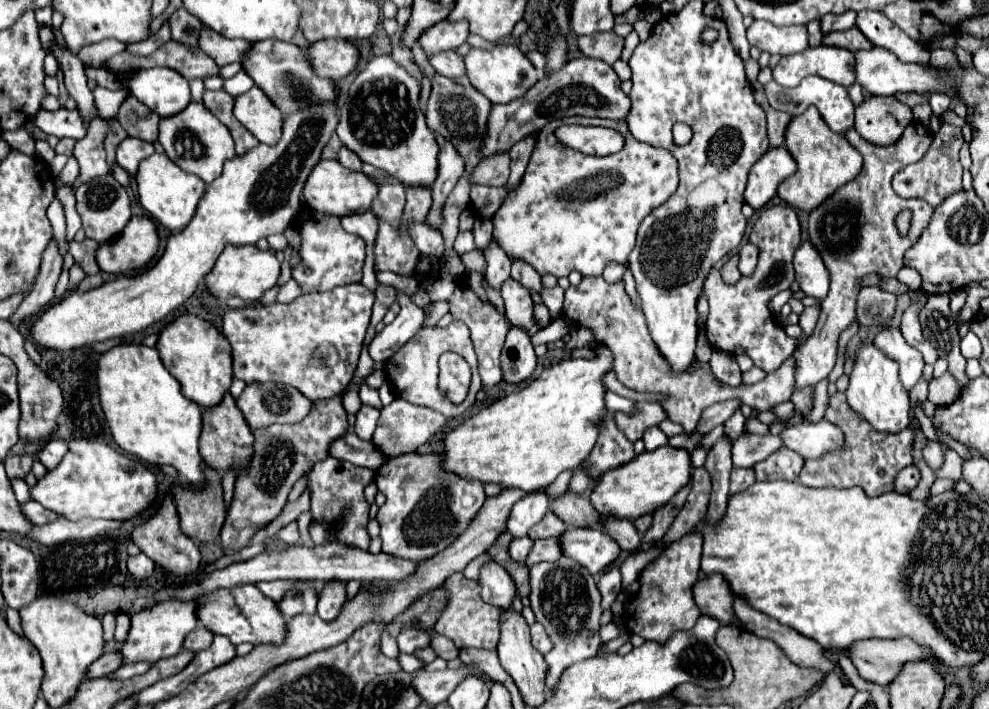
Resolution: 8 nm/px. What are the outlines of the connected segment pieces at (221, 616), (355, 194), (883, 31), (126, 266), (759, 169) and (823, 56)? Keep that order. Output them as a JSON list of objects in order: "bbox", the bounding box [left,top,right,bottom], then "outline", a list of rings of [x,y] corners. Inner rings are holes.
[{"bbox":[196,583,286,645],"outline":[[[250,583],[232,589],[216,589],[212,593],[202,595],[196,601],[196,615],[208,631],[212,631],[214,635],[228,637],[232,645],[240,645],[240,643],[260,645],[260,643],[276,643],[284,639],[286,619],[276,609],[276,603],[266,595],[262,595]]]},{"bbox":[304,161,378,217],"outline":[[[320,161],[316,169],[312,169],[304,187],[304,199],[312,205],[312,209],[338,217],[368,211],[376,195],[378,185],[370,177],[366,177],[362,171],[344,169],[338,161]]]},{"bbox":[856,11,930,63],"outline":[[[860,11],[856,17],[856,27],[866,35],[872,45],[892,51],[904,63],[930,61],[930,51],[922,43],[910,39],[880,11]]]},{"bbox":[96,215,160,275],"outline":[[[146,215],[132,217],[112,245],[100,245],[96,261],[100,271],[116,275],[144,269],[158,253],[158,245],[160,239],[154,221]]]},{"bbox":[744,147,796,211],"outline":[[[786,147],[770,149],[748,177],[744,199],[756,211],[762,209],[778,191],[778,185],[796,173],[796,161]]]},{"bbox":[772,45,856,87],"outline":[[[818,45],[794,53],[792,57],[782,57],[772,73],[774,81],[784,87],[796,87],[808,75],[818,75],[842,87],[850,87],[856,81],[854,53],[848,53],[848,49]]]}]

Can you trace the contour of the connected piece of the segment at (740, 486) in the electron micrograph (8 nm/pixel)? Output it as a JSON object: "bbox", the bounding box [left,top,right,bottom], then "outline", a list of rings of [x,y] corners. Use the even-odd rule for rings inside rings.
{"bbox":[730,467,756,493],"outline":[[[734,467],[732,469],[732,483],[730,483],[730,493],[740,493],[744,489],[748,489],[752,483],[756,481],[754,477],[754,469],[742,469],[742,467]]]}

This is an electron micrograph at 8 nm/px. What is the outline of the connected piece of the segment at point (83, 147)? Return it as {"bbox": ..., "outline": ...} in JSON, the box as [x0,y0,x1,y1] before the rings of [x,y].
{"bbox":[72,119,110,191],"outline":[[[98,119],[92,129],[88,129],[88,135],[80,139],[74,147],[74,157],[80,163],[80,175],[72,183],[72,191],[76,191],[82,183],[88,183],[96,177],[110,175],[108,163],[106,163],[106,151],[104,151],[104,133],[108,131],[108,121]]]}

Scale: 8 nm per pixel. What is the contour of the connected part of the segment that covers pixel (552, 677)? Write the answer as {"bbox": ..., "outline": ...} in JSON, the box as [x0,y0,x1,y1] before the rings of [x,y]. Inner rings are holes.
{"bbox":[530,557,602,691],"outline":[[[560,557],[554,563],[540,563],[530,567],[530,607],[554,643],[552,651],[544,655],[548,663],[546,687],[554,691],[564,669],[578,661],[596,657],[602,645],[598,635],[602,617],[600,591],[596,589],[594,577],[582,565],[576,565],[576,561],[568,557]]]}

